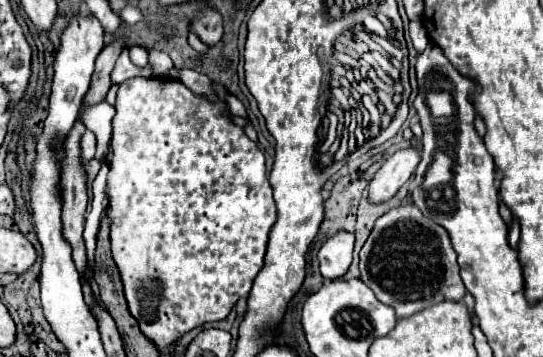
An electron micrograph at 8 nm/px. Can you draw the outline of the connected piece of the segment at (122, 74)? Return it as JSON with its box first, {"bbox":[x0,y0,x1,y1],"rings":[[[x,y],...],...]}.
{"bbox":[111,48,153,84],"rings":[[[123,48],[121,54],[119,54],[119,60],[117,60],[117,66],[113,68],[111,80],[113,80],[115,84],[121,84],[121,82],[125,82],[125,80],[131,78],[131,76],[151,78],[151,76],[153,76],[153,70],[151,70],[151,66],[147,66],[147,68],[137,68],[137,66],[133,66],[133,62],[129,60],[127,48]]]}

